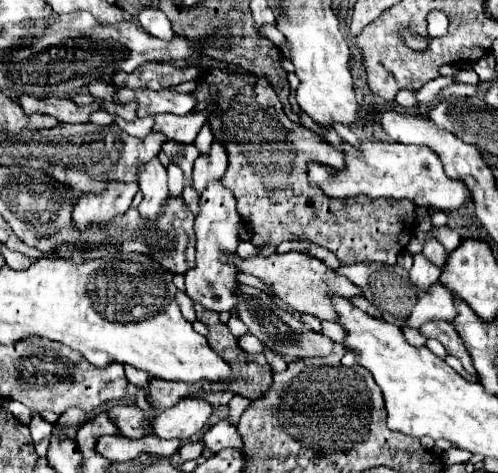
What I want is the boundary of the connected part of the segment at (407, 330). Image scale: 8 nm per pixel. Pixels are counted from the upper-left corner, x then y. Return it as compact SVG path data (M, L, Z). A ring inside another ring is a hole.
M404 326L402 331L409 344L415 347L421 347L426 344L427 339L420 334L418 329Z

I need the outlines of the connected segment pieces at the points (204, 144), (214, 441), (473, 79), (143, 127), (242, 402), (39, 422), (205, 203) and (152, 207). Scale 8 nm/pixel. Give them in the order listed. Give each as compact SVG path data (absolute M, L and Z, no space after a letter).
M205 123L205 125L201 127L197 139L195 139L195 145L197 145L197 149L199 149L201 153L205 153L205 151L209 151L211 141L213 141L213 131L211 131L211 125Z
M227 419L225 421L219 421L217 425L213 425L205 437L203 437L203 443L207 449L211 449L213 453L221 451L221 449L227 449L227 447L241 447L243 445L243 439L237 431L237 425L235 423L229 423Z
M467 67L467 69L461 69L457 75L455 75L457 83L469 83L469 85L477 85L479 83L479 77L477 73L473 71L473 67Z
M115 117L115 125L119 125L123 131L127 131L133 137L145 137L153 129L153 117L145 119L135 119L135 121L125 121L121 117Z
M235 395L235 397L231 399L231 403L229 403L229 417L227 417L227 419L229 419L229 421L239 421L241 413L249 407L249 403L251 403L249 399Z
M31 411L29 429L31 429L33 441L35 441L35 443L39 443L41 439L45 439L45 437L49 437L49 435L51 435L51 431L53 431L53 425L51 425L51 423L47 423L47 421L43 419L43 415L41 415L41 413L37 413L37 411Z
M213 179L207 183L205 191L201 193L199 199L199 215L195 219L195 235L197 235L197 267L189 269L185 273L185 293L201 303L203 307L211 309L211 311L229 311L235 313L233 307L237 305L237 299L233 299L233 287L237 287L237 271L233 271L233 267L225 267L225 263L219 261L221 251L233 251L239 243L239 223L241 217L235 209L237 201L233 197L233 193L219 181Z
M153 157L147 163L141 163L139 167L139 187L143 193L143 201L139 205L139 213L143 217L153 219L161 207L163 201L169 197L167 189L167 171L159 157Z

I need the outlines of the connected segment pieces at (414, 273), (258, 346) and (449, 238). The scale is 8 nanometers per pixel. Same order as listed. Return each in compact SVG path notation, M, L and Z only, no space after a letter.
M421 253L413 255L413 267L409 271L409 279L413 285L417 285L421 291L429 291L429 287L439 281L439 275L441 269L437 265L433 265Z
M243 335L243 337L239 337L239 345L247 351L247 353L259 353L259 351L265 351L265 347L263 347L263 343L257 339L257 337L253 337L253 335Z
M433 227L431 233L437 237L437 241L439 241L447 251L455 251L455 247L461 245L461 237L459 237L453 229L449 229L449 227Z

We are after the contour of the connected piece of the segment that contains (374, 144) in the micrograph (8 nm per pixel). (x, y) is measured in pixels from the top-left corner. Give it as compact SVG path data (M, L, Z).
M363 139L355 149L347 141L343 143L345 167L335 169L323 163L309 163L307 177L309 183L319 187L329 199L347 199L355 195L369 197L389 197L389 199L409 199L415 205L435 207L439 211L453 211L469 201L469 189L455 179L449 179L443 171L441 161L427 147L387 143L379 139Z

